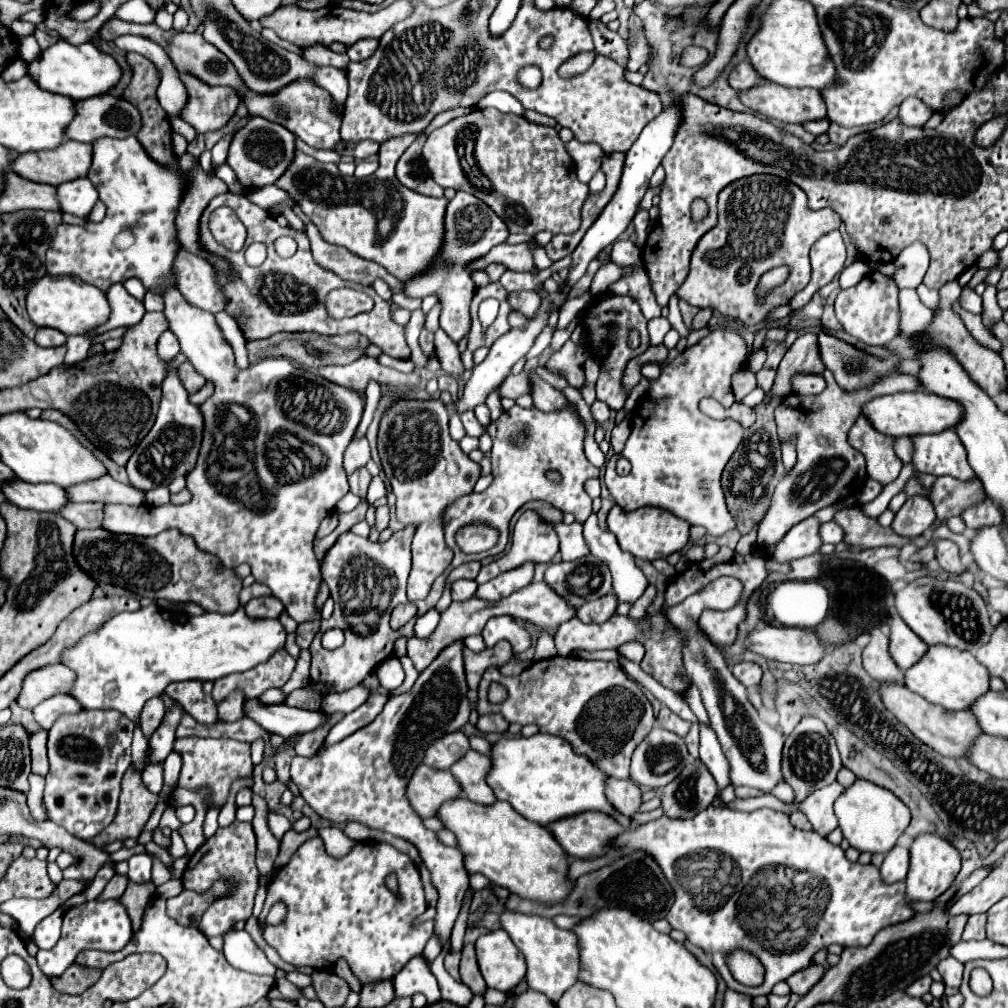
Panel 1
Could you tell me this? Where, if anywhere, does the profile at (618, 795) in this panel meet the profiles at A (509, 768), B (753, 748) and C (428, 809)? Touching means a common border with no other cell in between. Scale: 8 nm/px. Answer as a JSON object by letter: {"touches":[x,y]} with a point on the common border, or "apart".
{"A":{"touches":[611,804]},"B":"apart","C":"apart"}

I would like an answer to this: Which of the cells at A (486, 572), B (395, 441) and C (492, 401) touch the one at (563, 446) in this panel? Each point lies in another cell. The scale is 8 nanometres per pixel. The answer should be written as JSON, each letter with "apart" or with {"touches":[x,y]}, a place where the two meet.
{"A":{"touches":[504,550]},"B":{"touches":[443,529]},"C":{"touches":[497,418]}}

